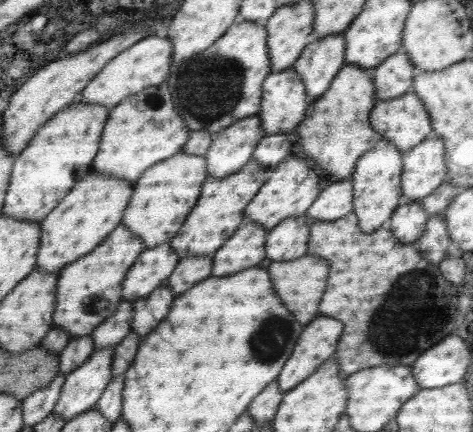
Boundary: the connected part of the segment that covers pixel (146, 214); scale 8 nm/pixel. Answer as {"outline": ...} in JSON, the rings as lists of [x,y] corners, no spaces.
{"outline":[[[181,151],[169,159],[153,164],[133,184],[132,196],[124,209],[120,224],[130,232],[134,232],[142,240],[145,248],[169,243],[182,229],[186,218],[198,201],[207,175],[204,155],[192,156]]]}

